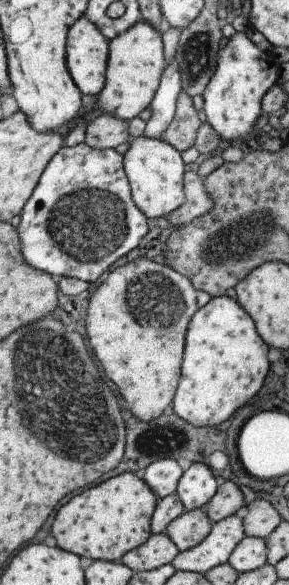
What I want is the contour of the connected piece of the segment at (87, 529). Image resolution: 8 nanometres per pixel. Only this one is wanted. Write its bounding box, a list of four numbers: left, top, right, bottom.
[51,473,158,562]

